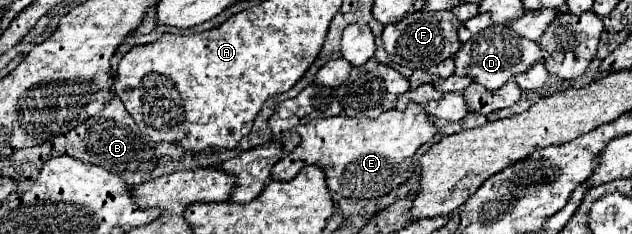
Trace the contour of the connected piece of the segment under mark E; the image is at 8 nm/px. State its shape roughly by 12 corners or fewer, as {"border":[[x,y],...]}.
{"border":[[424,110],[298,126],[270,180],[328,164],[348,198],[388,194],[436,128]]}

